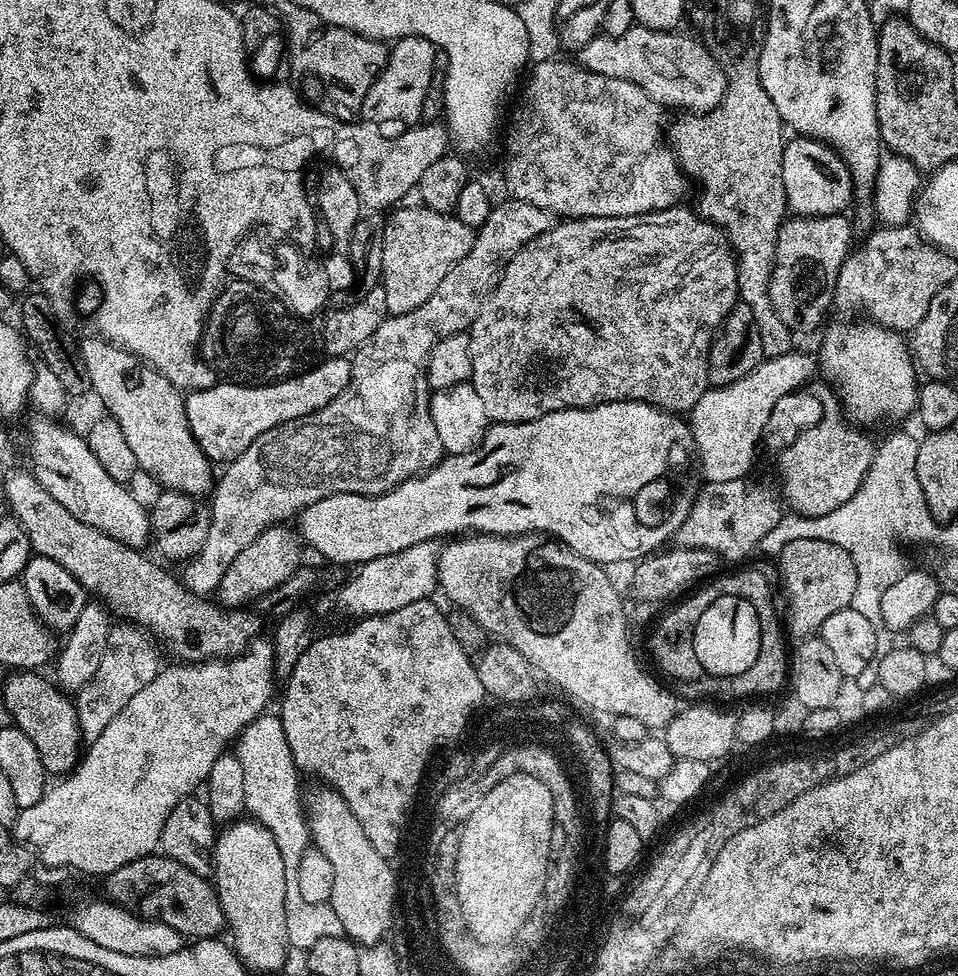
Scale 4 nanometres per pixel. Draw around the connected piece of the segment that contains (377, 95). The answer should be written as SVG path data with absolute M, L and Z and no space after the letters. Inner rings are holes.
M404 36L395 41L388 49L386 66L366 94L363 119L377 126L385 126L391 120L405 120L405 125L415 125L420 120L422 102L428 93L432 74L438 68L436 56L438 60L436 45L421 36Z

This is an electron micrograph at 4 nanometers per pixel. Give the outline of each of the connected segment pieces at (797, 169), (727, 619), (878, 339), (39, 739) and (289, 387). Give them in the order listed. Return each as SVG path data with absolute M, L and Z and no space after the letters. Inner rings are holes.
M797 135L792 139L785 143L782 154L782 186L786 186L789 209L798 216L838 216L847 213L848 203L854 200L854 185L850 170L840 153L812 136Z
M720 597L702 613L693 629L694 651L709 677L742 674L754 666L760 645L758 617L746 598Z
M860 318L857 324L832 324L829 323L827 327L823 329L824 337L820 340L820 356L818 355L818 368L824 376L829 385L834 389L842 407L844 415L853 425L867 426L866 424L880 424L883 420L900 420L903 416L912 416L916 410L916 394L918 391L918 365L910 351L910 344L907 339L901 333L895 332L892 328L884 328L880 324L875 322L869 322L867 319Z
M16 670L4 684L2 707L8 711L11 723L34 742L44 771L60 778L71 773L82 755L82 733L75 703L69 693L61 690L51 679L36 670Z
M329 355L324 359L299 376L278 380L274 384L249 386L243 382L217 382L213 388L187 393L184 401L186 416L196 441L208 459L227 462L238 458L238 454L242 454L246 446L258 438L258 434L266 434L266 430L280 424L314 414L342 394L352 377L349 357Z

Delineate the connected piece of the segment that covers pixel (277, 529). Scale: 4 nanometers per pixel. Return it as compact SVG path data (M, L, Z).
M284 522L272 525L258 534L258 538L254 538L254 542L250 542L250 546L246 546L246 550L242 550L238 558L234 558L234 562L230 562L218 589L218 600L223 607L230 609L255 605L262 594L274 590L274 586L282 586L282 582L286 582L286 578L290 578L290 574L301 567L300 534L295 527L287 528L288 526Z

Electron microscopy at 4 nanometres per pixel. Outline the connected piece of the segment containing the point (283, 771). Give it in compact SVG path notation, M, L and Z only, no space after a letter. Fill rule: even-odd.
M274 714L259 716L244 728L240 738L246 741L246 752L241 751L239 758L245 770L247 811L259 824L266 826L270 834L274 834L274 842L278 842L278 850L282 850L282 862L286 866L286 934L289 945L293 949L307 950L322 938L343 936L344 927L342 922L338 922L338 914L334 914L332 905L306 902L298 890L298 862L310 846L310 833L305 809L296 805L298 769L279 717Z

